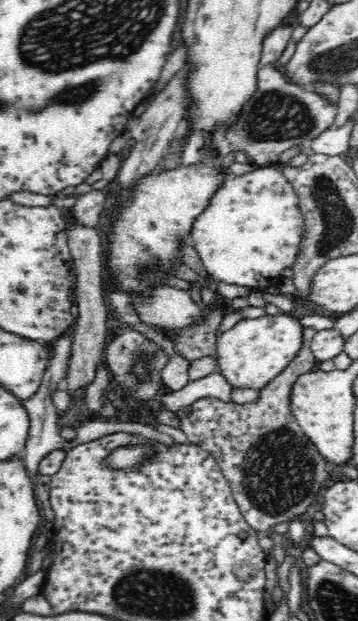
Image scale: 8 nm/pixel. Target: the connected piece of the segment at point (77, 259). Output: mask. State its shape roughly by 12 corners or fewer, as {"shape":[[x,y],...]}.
{"shape":[[96,226],[67,230],[76,270],[65,392],[94,383],[104,363],[108,307]]}

